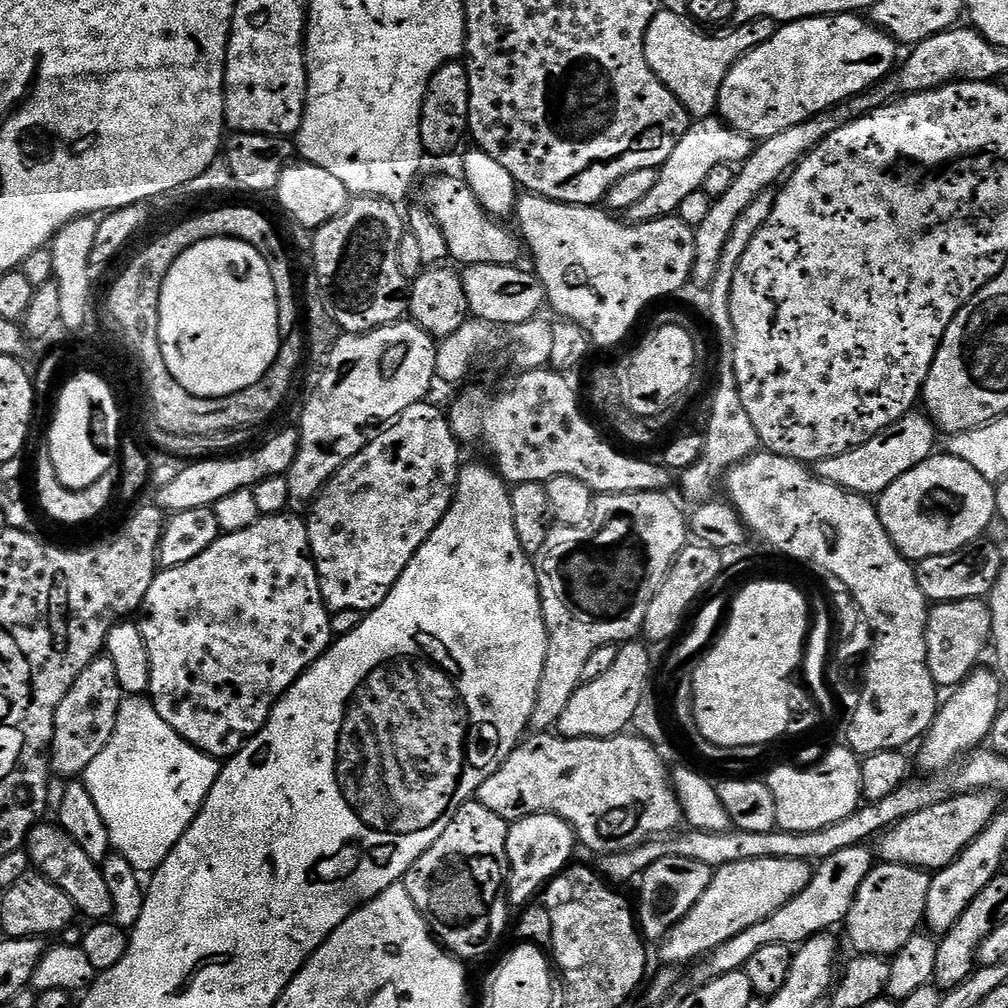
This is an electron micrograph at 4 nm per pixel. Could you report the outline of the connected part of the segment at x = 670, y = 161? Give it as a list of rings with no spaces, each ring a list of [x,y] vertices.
[[[700,118],[689,123],[686,134],[682,134],[678,146],[674,146],[674,154],[670,154],[670,158],[666,158],[666,162],[660,165],[658,182],[654,182],[654,187],[647,192],[646,198],[634,202],[634,206],[626,214],[627,219],[633,224],[645,224],[679,213],[682,201],[689,194],[701,191],[714,166],[739,166],[748,159],[753,147],[754,142],[749,136],[735,132],[719,118]]]

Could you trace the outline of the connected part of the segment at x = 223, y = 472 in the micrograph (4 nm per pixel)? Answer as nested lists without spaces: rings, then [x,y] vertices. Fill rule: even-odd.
[[[295,427],[284,428],[277,436],[270,437],[261,448],[256,448],[245,456],[232,454],[227,458],[200,458],[185,463],[188,465],[169,484],[164,484],[157,490],[154,503],[169,513],[211,508],[218,502],[218,498],[226,498],[226,494],[234,494],[234,490],[253,489],[266,478],[287,474],[298,454],[299,445],[299,431]]]

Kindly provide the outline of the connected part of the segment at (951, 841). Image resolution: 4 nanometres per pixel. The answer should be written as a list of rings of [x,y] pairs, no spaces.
[[[964,790],[949,795],[948,799],[934,806],[926,806],[926,810],[918,810],[918,814],[910,814],[884,829],[878,840],[879,859],[886,864],[923,868],[929,874],[940,872],[950,866],[950,862],[954,862],[954,858],[958,858],[958,854],[962,854],[962,850],[970,846],[970,842],[974,842],[974,838],[978,838],[1001,811],[1002,804],[996,796],[999,795],[992,790]]]

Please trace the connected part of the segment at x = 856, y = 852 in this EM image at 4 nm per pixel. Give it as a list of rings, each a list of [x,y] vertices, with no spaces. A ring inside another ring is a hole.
[[[868,844],[849,846],[847,850],[838,850],[838,854],[830,854],[830,858],[819,861],[810,882],[797,896],[787,900],[762,922],[754,922],[754,926],[742,930],[742,934],[722,942],[722,946],[709,952],[703,962],[697,963],[691,969],[691,983],[696,986],[708,984],[719,976],[741,971],[750,954],[755,954],[761,946],[799,946],[820,932],[832,932],[835,924],[843,925],[850,914],[850,906],[854,906],[854,894],[858,886],[862,886],[866,874],[870,874],[874,867],[874,852],[870,849]]]

